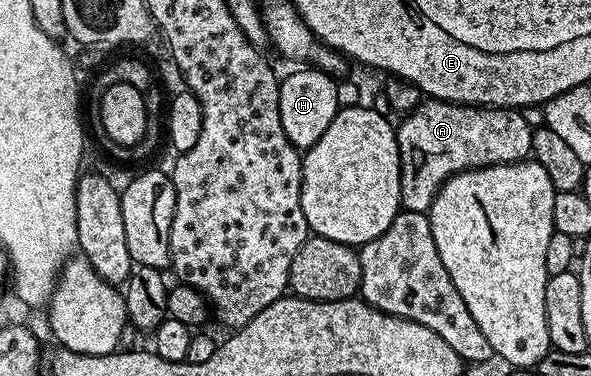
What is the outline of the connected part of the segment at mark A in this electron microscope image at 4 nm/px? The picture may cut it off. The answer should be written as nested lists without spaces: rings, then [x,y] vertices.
[[[423,100],[397,122],[400,147],[402,209],[429,214],[430,204],[448,178],[466,169],[506,165],[531,154],[533,126],[521,110],[455,105],[453,101]]]

